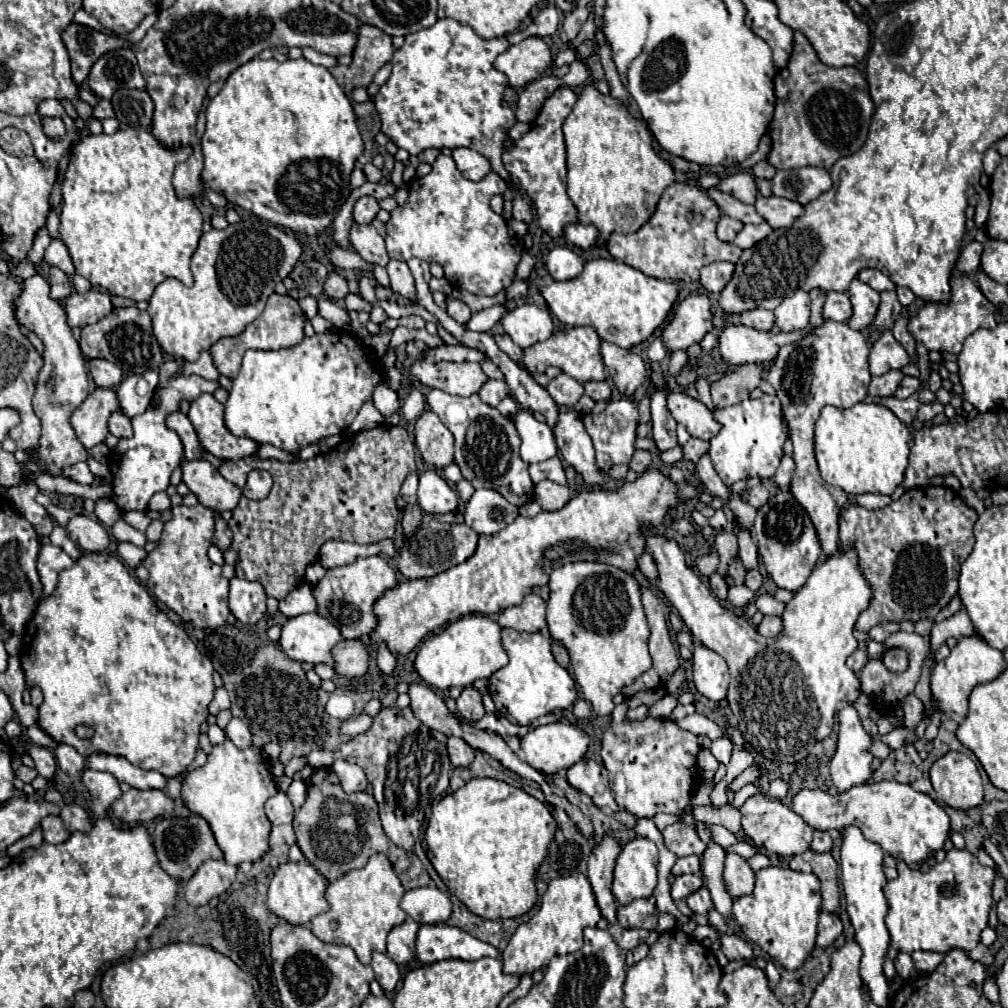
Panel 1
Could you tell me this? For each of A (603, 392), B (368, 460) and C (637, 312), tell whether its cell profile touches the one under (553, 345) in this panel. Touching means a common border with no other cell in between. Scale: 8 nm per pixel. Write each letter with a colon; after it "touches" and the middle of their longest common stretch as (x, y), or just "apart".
A: touches (594, 380)
B: apart
C: touches (588, 326)

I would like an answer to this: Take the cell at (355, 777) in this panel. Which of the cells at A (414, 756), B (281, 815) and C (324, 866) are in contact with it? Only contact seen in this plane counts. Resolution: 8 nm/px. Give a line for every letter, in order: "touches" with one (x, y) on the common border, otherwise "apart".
A: touches (357, 765)
B: apart
C: touches (350, 793)

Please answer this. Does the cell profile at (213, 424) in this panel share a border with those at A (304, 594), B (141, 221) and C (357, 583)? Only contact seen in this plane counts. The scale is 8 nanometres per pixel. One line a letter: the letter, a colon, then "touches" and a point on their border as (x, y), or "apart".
A: apart
B: apart
C: apart

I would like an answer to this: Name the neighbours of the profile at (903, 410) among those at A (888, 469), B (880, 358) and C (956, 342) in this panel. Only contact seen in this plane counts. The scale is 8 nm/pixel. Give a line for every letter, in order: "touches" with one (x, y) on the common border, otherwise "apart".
A: touches (895, 415)
B: apart
C: apart

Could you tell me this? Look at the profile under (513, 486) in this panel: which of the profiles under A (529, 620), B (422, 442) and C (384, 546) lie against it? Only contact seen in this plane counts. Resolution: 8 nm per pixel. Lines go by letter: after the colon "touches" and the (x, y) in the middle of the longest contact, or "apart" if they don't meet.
A: apart
B: touches (447, 429)
C: apart

